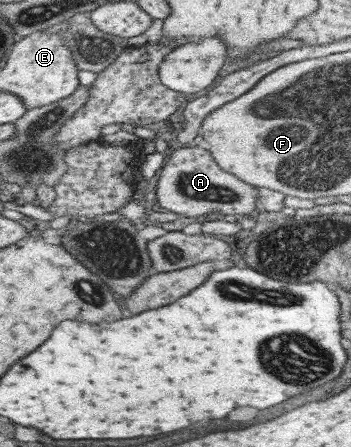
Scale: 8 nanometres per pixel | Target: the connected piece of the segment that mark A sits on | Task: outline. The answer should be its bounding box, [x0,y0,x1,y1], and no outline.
[155,144,259,216]

